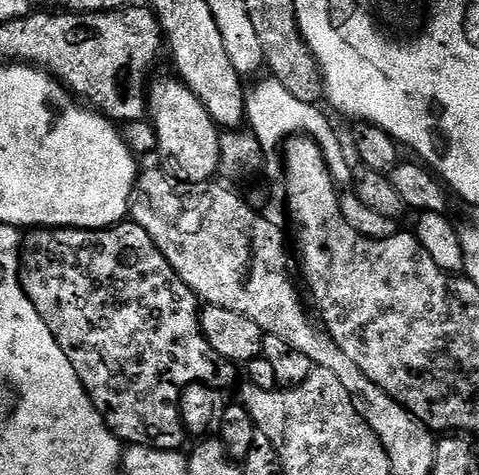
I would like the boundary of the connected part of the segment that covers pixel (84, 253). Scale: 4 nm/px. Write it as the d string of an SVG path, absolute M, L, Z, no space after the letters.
M123 222L112 228L36 228L27 231L20 240L20 275L22 289L28 294L32 306L36 306L48 330L52 330L56 342L60 342L60 350L68 354L68 362L72 362L88 398L92 398L96 410L123 445L147 444L150 448L181 449L182 443L188 440L178 409L183 390L188 385L197 383L218 386L222 380L222 367L227 367L228 362L223 356L216 354L216 350L212 350L212 346L208 346L204 338L198 295L182 281L180 274L172 270L168 258L160 254L156 242L148 238L148 230L133 222Z

